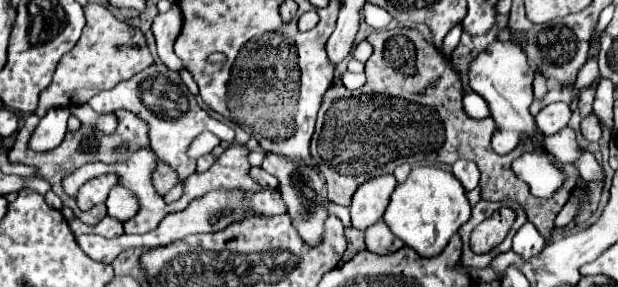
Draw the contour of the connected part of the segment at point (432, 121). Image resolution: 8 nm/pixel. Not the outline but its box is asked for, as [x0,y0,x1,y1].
[311,27,579,239]

